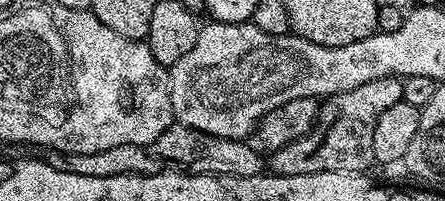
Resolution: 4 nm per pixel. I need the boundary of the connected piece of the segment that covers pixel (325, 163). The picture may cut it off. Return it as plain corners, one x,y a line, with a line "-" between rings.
384,76
375,78
375,82
363,82
363,86
355,86
355,90
328,97
321,104
317,125
303,138
272,153
267,160
268,167
279,176
320,172
368,173
375,163
371,146
375,138
375,125
386,110
402,99
402,94
401,80
395,76

